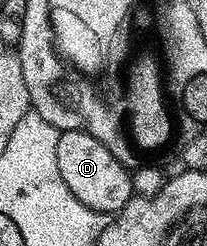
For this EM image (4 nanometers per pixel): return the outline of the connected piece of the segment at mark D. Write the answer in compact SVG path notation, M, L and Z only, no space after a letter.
M61 131L56 143L56 167L60 167L60 179L64 179L64 187L72 191L72 195L84 207L103 215L117 215L130 202L132 196L131 170L122 165L100 143L100 139L92 139L92 135L80 131Z

